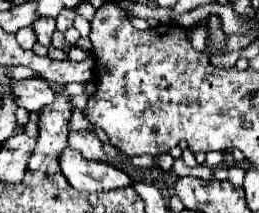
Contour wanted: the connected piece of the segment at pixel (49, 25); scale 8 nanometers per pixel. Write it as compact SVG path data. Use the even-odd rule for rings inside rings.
M41 17L41 19L37 19L31 27L33 27L35 35L37 35L37 43L49 47L51 35L53 35L53 31L55 31L55 19L53 19L53 17Z

